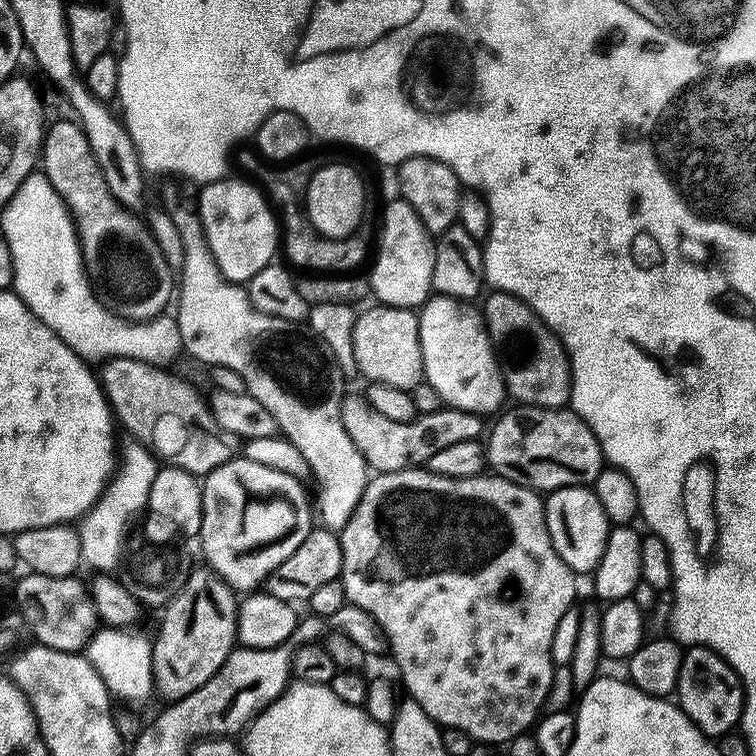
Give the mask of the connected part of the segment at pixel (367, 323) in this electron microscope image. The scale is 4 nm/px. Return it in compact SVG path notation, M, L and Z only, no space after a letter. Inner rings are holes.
M375 306L357 315L354 326L354 358L359 375L373 384L385 384L411 392L414 386L425 383L424 359L420 345L420 317L410 308L390 308Z

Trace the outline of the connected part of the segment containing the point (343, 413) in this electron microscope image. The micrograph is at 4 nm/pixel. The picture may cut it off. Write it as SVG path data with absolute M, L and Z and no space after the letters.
M345 395L340 403L340 417L346 434L350 434L350 442L358 446L358 454L362 454L369 469L376 474L427 465L428 459L438 454L438 450L446 450L446 446L454 446L454 442L475 440L481 435L480 431L485 431L480 421L483 419L477 413L451 406L441 406L434 414L417 415L410 422L394 422L371 408L363 395Z

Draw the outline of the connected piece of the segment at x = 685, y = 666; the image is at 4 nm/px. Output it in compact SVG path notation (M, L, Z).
M692 646L684 652L674 696L679 708L690 718L690 722L694 722L698 730L713 738L731 733L739 725L744 713L743 682L736 671L709 648Z

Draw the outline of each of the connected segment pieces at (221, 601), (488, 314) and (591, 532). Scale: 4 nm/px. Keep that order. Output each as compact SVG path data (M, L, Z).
M201 566L187 573L184 585L177 590L174 598L163 605L160 616L160 629L152 640L152 678L157 693L168 696L169 701L180 700L186 694L198 690L226 662L226 658L237 647L236 609L237 593L217 572L207 566Z
M492 290L489 293L483 297L484 329L492 343L507 395L524 406L565 407L572 399L572 363L563 342L526 301L508 292Z
M577 486L547 493L544 513L546 526L550 530L550 542L554 542L554 550L558 550L562 562L566 562L566 566L570 566L577 574L595 573L606 550L610 531L606 510L602 510L602 502L598 502L595 491L588 486Z

